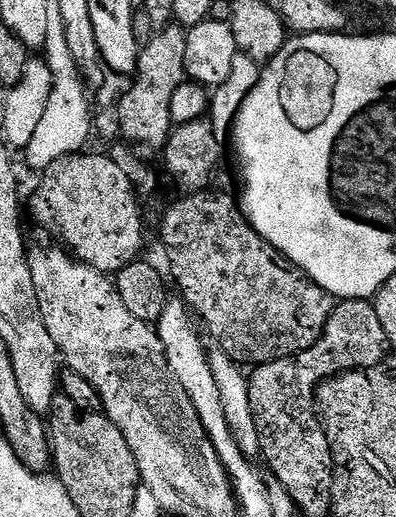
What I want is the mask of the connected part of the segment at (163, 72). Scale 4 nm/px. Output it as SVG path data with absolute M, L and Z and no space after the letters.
M173 22L166 29L155 32L148 46L144 46L138 53L138 65L132 74L134 85L123 94L122 101L118 104L118 128L122 131L121 139L135 149L147 148L148 151L158 154L166 147L166 140L172 131L172 97L187 79L186 34L187 29Z

